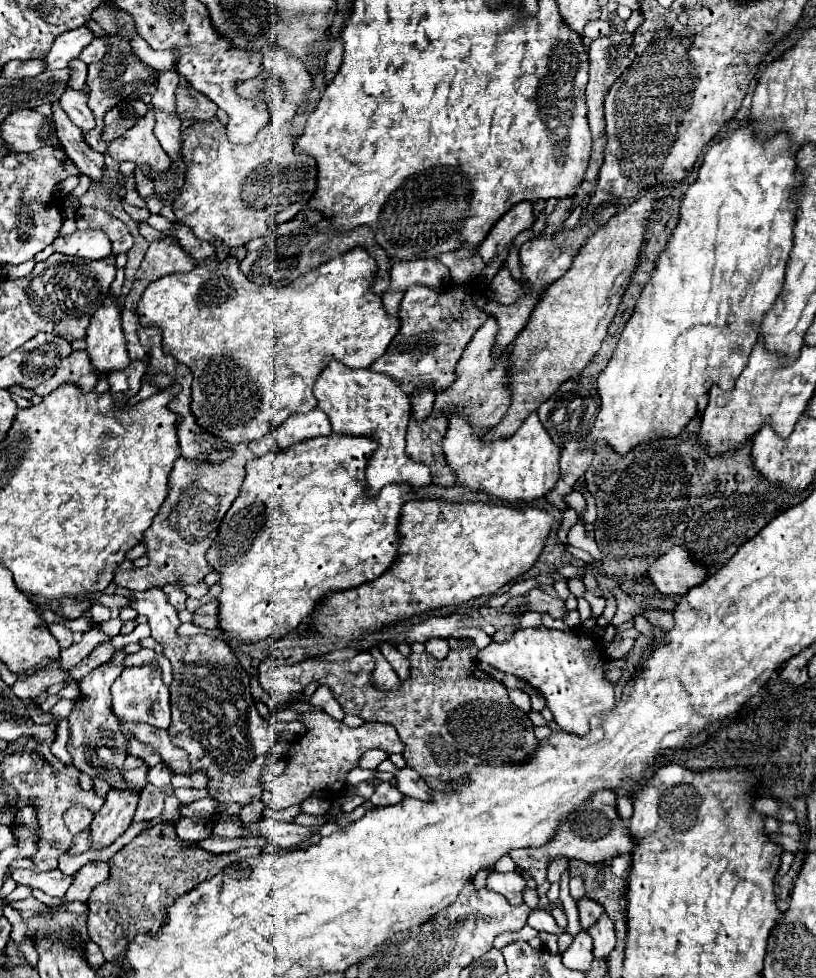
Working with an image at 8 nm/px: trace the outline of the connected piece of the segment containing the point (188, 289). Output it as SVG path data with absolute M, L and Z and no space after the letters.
M353 249L347 255L339 255L327 263L323 263L319 269L307 271L303 277L295 279L293 283L285 285L285 287L277 287L277 285L263 285L257 287L253 285L239 269L239 261L235 257L227 257L223 263L217 263L215 259L205 259L203 263L199 263L191 273L185 275L171 275L171 277L161 277L159 281L151 283L141 301L139 301L139 321L143 327L151 327L157 325L163 333L161 339L161 347L163 353L173 355L177 359L177 363L183 363L191 369L193 373L193 385L191 385L191 413L197 421L197 425L205 431L211 433L213 437L223 441L223 449L231 449L237 443L249 443L255 439L261 439L267 429L273 429L277 425L281 425L289 415L295 413L307 413L315 407L315 399L313 399L313 385L319 377L319 373L327 367L329 361L339 359L343 365L351 367L351 369L359 369L359 367L369 367L373 361L377 361L389 347L391 339L395 337L395 333L399 331L399 319L391 317L385 313L381 299L371 291L371 285L375 283L375 259L365 251L365 249Z

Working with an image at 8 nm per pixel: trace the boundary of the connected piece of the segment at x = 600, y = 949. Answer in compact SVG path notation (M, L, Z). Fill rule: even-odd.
M603 913L597 923L593 923L587 933L593 939L593 953L595 957L603 959L609 957L609 953L615 947L615 929L613 929L613 921L607 917L607 913Z

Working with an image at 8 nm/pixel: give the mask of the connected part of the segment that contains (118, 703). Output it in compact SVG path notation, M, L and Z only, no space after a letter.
M153 665L143 667L127 667L121 677L111 685L113 693L113 713L123 721L141 721L159 729L167 729L171 723L169 709L169 693L167 685L161 681L161 671Z

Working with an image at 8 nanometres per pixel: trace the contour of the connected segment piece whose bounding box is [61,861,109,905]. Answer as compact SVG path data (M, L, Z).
M93 861L93 863L87 863L83 865L77 873L75 873L75 881L73 885L67 889L61 905L65 903L73 903L73 901L81 901L85 903L89 893L93 891L93 887L97 887L103 879L107 879L107 863L101 863L101 861Z

